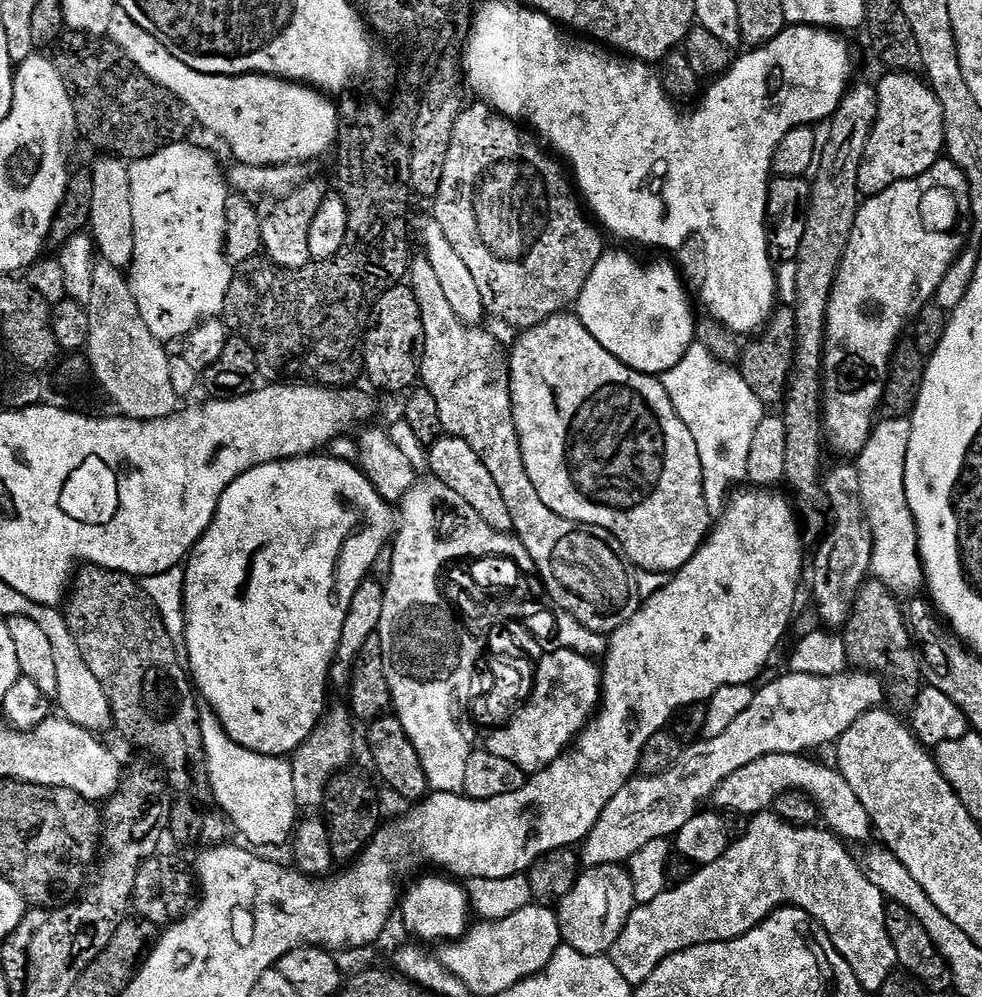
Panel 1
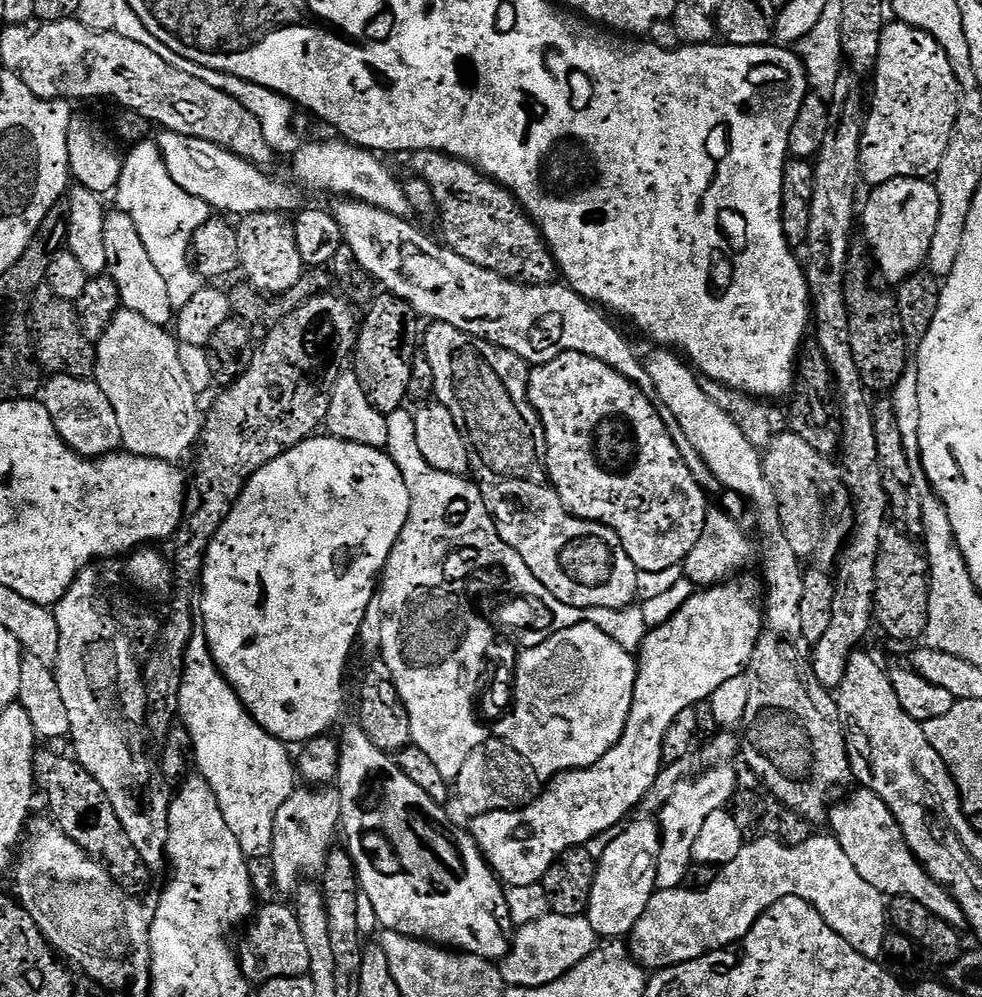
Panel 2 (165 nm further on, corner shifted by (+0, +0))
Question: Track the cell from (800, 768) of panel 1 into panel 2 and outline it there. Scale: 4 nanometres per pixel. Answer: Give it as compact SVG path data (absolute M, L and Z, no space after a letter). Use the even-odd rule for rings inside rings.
M856 790L839 801L831 809L827 817L827 823L832 824L831 835L842 846L846 858L854 862L854 870L874 886L874 890L884 893L885 897L905 896L914 898L914 902L922 902L930 914L942 918L954 929L960 930L965 927L966 921L962 910L952 900L949 892L945 891L940 884L929 878L920 862L908 849L908 843L904 841L900 827L892 817L892 812L874 793L867 790Z

